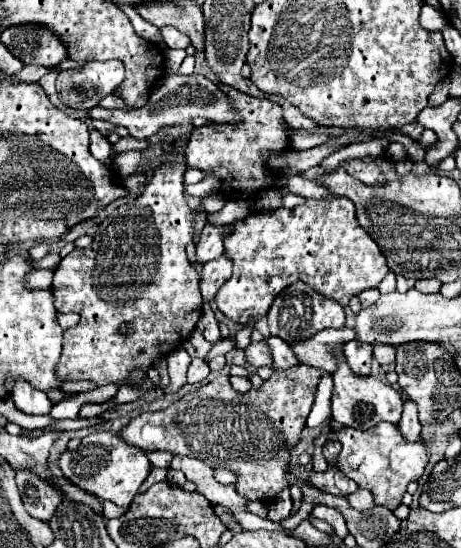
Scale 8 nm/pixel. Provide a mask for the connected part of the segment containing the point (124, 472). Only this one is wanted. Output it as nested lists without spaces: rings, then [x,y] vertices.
[[[107,431],[83,437],[77,449],[67,449],[59,457],[59,467],[73,485],[81,487],[83,491],[99,499],[107,499],[117,505],[129,505],[133,501],[141,483],[149,475],[149,465],[151,465],[149,459],[145,457],[143,451],[139,451],[139,447],[127,445],[119,435]]]

